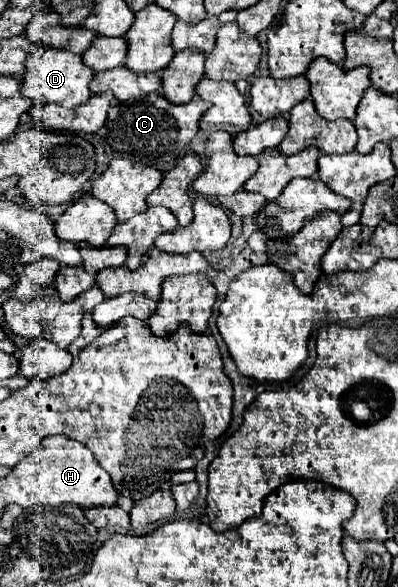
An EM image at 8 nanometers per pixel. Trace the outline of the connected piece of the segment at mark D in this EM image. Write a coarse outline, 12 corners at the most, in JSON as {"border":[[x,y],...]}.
{"border":[[37,49],[20,94],[34,104],[76,108],[94,72],[80,54]]}

